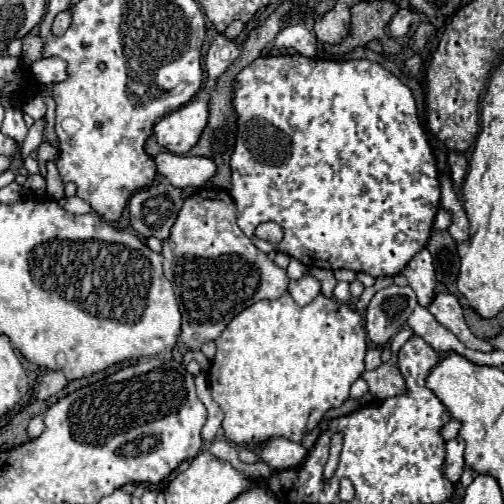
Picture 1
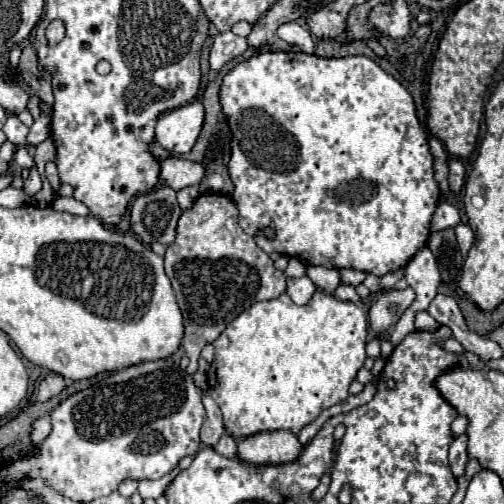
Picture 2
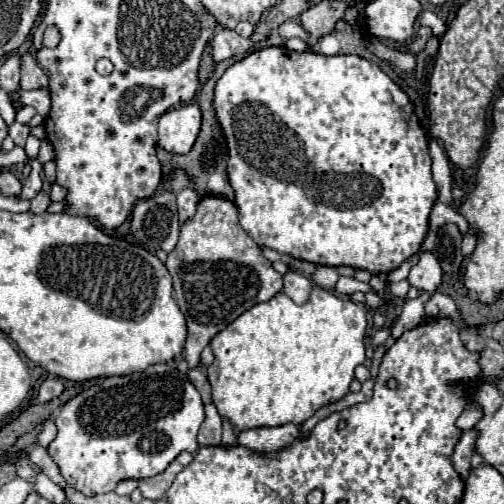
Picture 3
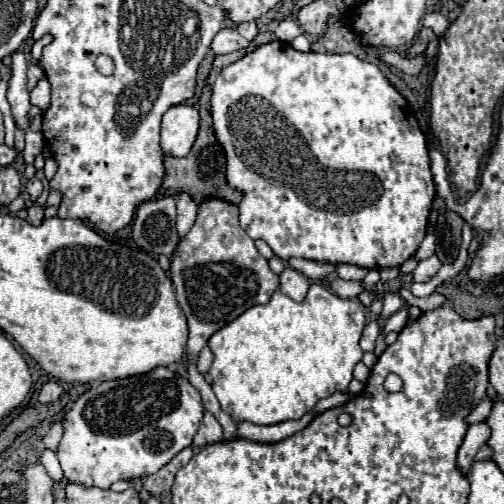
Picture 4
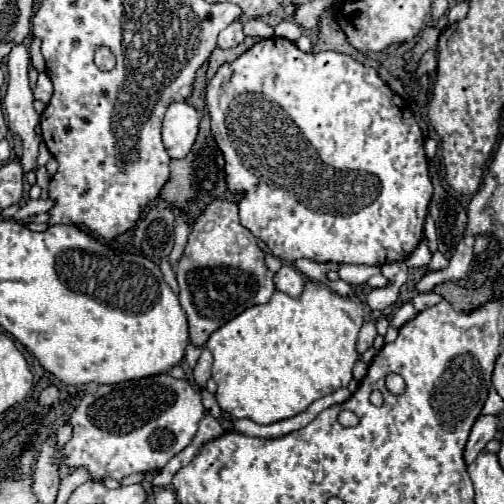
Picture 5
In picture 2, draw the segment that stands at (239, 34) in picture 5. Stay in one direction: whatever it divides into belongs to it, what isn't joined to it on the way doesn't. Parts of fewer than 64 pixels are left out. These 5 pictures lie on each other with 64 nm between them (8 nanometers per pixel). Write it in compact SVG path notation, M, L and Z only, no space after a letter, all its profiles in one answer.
M220 32L214 38L212 50L210 50L210 68L218 72L228 60L236 58L238 54L244 54L246 48L248 48L246 38L236 36L234 32Z

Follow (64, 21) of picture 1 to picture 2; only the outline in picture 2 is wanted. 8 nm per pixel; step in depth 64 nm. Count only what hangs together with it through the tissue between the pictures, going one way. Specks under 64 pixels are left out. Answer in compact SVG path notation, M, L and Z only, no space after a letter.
M60 20L52 21L46 29L46 38L50 46L58 44L64 36L64 24Z

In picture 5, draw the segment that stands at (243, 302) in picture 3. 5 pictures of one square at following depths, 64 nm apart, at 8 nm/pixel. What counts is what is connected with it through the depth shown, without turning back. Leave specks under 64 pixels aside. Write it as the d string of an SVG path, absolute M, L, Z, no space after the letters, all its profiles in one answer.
M228 200L212 202L188 236L182 260L176 266L180 304L188 316L190 342L206 344L208 336L234 316L256 304L266 304L276 286L264 264L258 240L238 220L238 206Z

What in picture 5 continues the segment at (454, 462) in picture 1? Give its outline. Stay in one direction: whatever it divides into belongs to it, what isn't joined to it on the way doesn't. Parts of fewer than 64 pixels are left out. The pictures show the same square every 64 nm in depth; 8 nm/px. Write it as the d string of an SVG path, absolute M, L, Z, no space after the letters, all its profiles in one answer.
M480 416L470 432L466 450L464 450L464 460L468 464L472 464L472 460L476 460L476 456L486 448L486 444L496 436L500 428L500 418L498 416Z

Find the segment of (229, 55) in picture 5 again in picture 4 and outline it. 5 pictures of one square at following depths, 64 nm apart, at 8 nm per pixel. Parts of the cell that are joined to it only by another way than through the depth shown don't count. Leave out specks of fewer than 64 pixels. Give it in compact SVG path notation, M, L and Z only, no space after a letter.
M230 52L230 54L222 54L222 56L216 56L214 58L214 64L212 64L212 70L210 70L210 76L208 76L208 84L204 86L204 92L202 92L202 98L200 98L200 132L198 132L198 138L190 150L188 156L184 158L174 158L174 156L166 156L164 164L166 164L166 176L164 176L164 184L162 188L166 190L172 190L174 194L190 194L194 198L194 202L204 202L208 198L222 198L222 200L240 200L240 194L236 194L234 190L228 188L226 184L226 178L224 178L224 172L226 172L226 156L224 156L224 150L222 146L218 144L216 136L214 136L214 130L212 130L212 116L210 116L210 86L212 86L212 80L216 80L218 72L236 62L238 58L242 56L242 52Z

